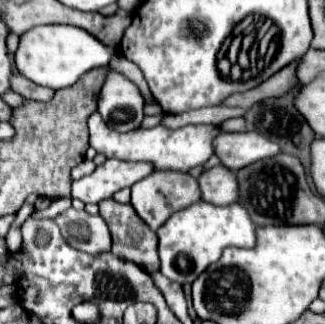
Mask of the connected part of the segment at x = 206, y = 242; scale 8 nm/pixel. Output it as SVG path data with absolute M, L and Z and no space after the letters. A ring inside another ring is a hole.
M196 201L194 205L174 213L166 225L158 231L158 253L162 261L162 275L184 285L192 283L208 265L220 259L220 253L226 245L232 247L254 247L256 227L250 221L250 215L242 205L234 203L228 207L216 207L206 201Z

